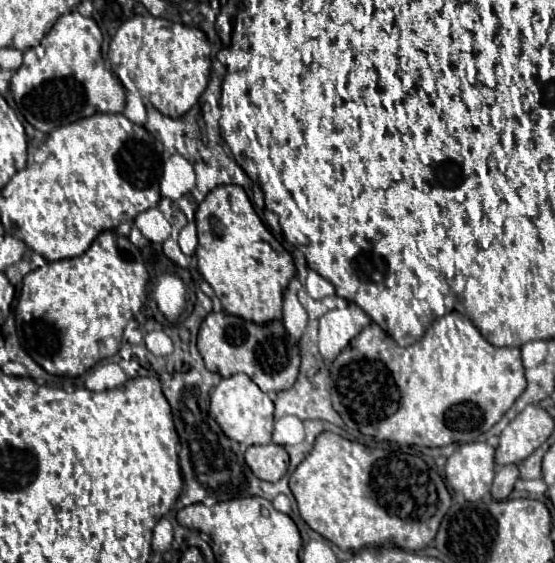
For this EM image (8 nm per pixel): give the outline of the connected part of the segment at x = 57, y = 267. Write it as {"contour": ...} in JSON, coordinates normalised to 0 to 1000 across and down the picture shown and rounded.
{"contour":[[[209,410],[180,414],[162,442],[130,460],[86,464],[79,474],[54,481],[40,499],[38,522],[31,545],[58,545],[58,570],[40,574],[31,588],[36,609],[47,616],[47,627],[97,666],[141,670],[155,655],[169,652],[177,641],[213,627],[220,588],[241,556],[256,545],[256,528],[263,528],[263,510],[270,497],[252,446],[231,428],[231,421]]]}

